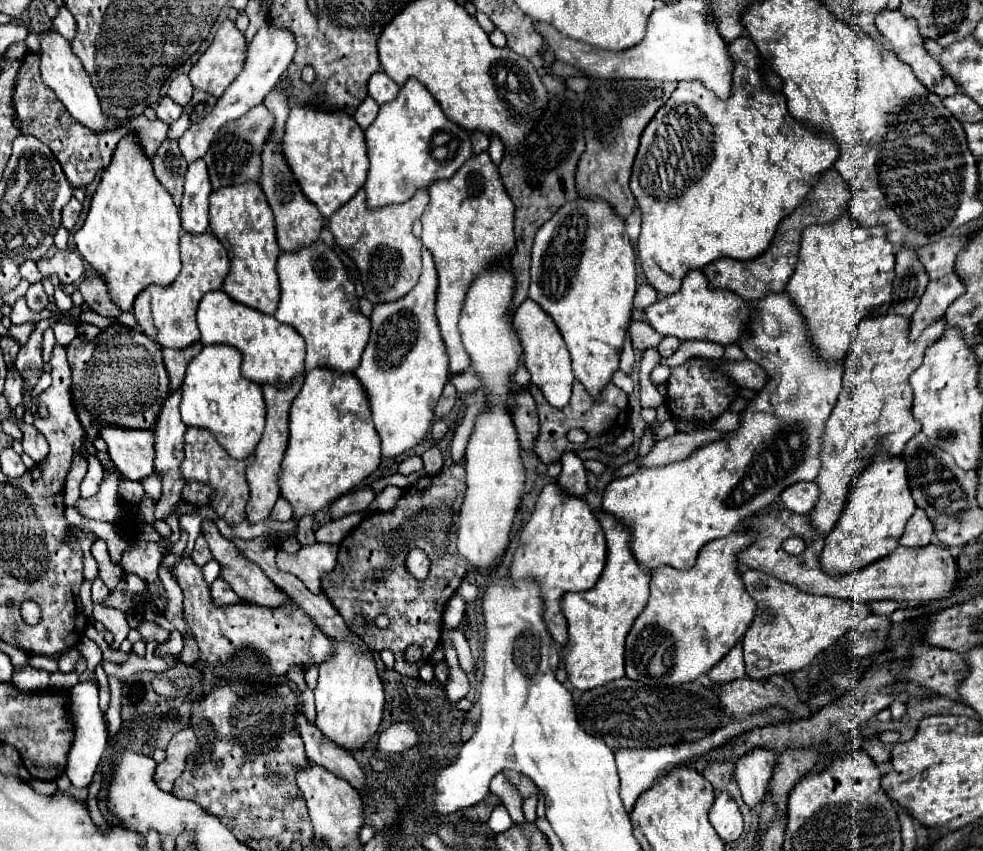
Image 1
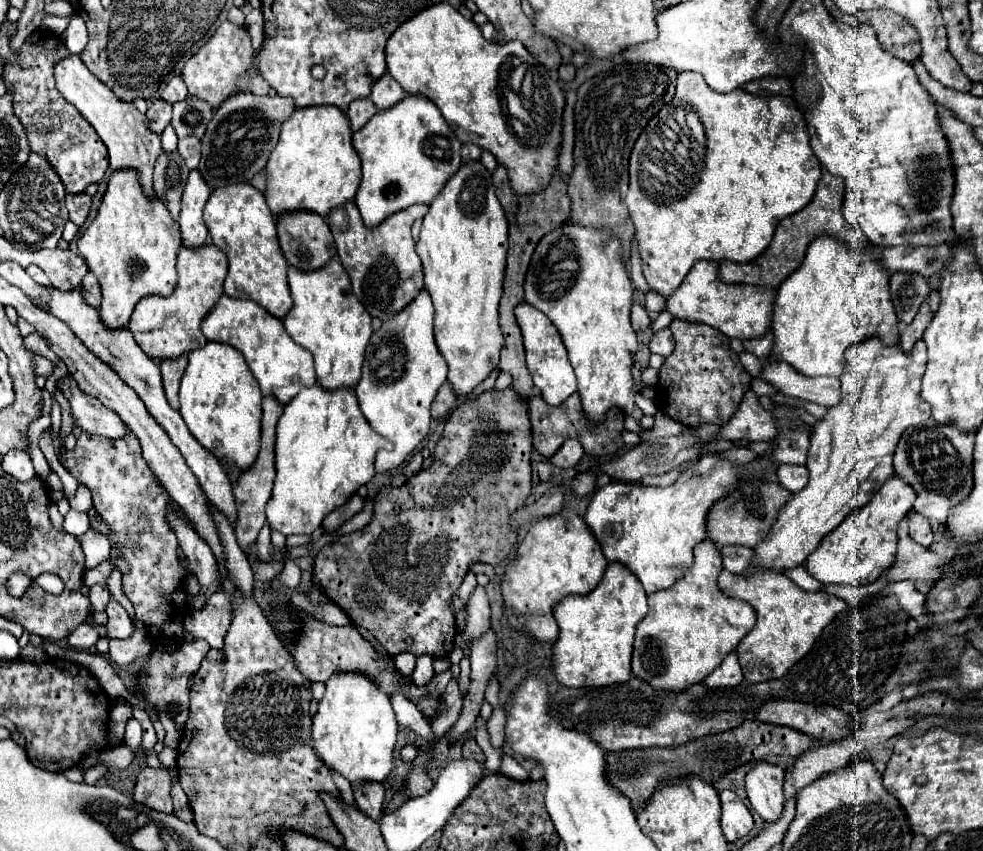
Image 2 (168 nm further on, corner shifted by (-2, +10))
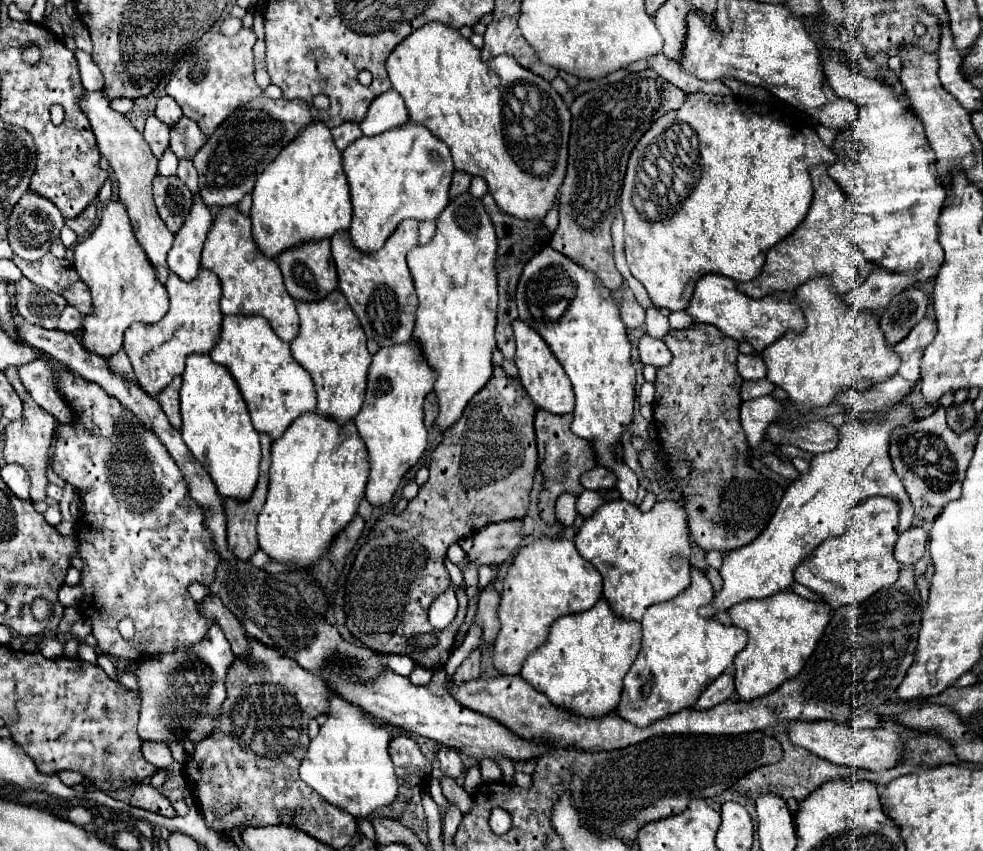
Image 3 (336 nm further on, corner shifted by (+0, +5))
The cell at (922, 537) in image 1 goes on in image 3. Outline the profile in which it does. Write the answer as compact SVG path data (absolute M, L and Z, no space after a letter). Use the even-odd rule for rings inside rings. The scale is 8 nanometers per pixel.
M909 528L895 544L895 558L901 564L915 564L923 558L927 544L927 532L923 528Z

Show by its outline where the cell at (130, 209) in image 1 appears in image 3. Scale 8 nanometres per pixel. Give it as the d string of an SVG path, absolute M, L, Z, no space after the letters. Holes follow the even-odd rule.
M121 200L109 202L93 234L75 246L73 266L93 296L93 310L81 322L83 346L99 356L115 354L123 346L123 332L133 322L159 322L169 308L169 294L157 280L157 272L149 264L145 250L137 244L127 208Z

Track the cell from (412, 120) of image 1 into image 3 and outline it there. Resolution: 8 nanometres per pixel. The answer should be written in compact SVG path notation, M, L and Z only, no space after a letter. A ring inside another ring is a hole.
M411 120L403 126L391 128L385 134L361 136L343 152L343 170L351 188L353 202L353 222L351 222L351 240L361 252L375 252L383 246L389 234L405 218L415 220L435 220L449 202L449 186L453 180L453 160L449 146L443 140L437 140L423 124L413 124Z

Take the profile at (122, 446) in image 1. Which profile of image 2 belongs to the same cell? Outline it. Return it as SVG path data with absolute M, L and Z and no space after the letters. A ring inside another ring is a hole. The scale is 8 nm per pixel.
M65 375L57 381L59 391L69 399L73 423L91 435L103 435L119 439L127 435L127 425L119 419L115 411L99 403L99 399L83 393L71 375Z

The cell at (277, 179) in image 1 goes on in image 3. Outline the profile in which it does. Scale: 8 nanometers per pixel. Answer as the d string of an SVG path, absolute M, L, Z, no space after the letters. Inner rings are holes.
M329 238L303 242L303 244L297 244L289 250L283 250L277 256L277 264L283 272L285 286L295 300L321 300L329 292L337 290L337 272L335 272L335 262L331 256Z

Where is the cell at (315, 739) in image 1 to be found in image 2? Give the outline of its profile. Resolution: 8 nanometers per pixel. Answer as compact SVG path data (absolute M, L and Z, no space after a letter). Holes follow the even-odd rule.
M363 783L363 787L355 787L355 801L359 811L377 823L383 817L383 799L385 791L381 783Z

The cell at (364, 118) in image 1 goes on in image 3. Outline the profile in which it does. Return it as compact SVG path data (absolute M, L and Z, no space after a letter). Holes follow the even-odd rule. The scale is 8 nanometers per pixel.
M341 124L337 128L331 130L333 138L335 138L335 144L339 150L345 150L353 140L361 138L363 132L361 132L361 126L359 124Z

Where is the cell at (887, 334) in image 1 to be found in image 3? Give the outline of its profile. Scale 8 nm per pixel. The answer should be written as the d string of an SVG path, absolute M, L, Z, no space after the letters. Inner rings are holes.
M905 400L897 406L889 406L879 412L881 418L871 418L861 424L845 422L839 430L839 444L835 450L825 454L815 454L809 462L809 472L795 480L779 508L775 510L769 526L745 548L729 552L723 558L719 574L723 578L723 588L715 594L713 604L701 610L703 616L715 616L717 610L727 610L733 604L749 598L767 598L775 592L787 590L793 584L795 568L827 538L841 536L849 524L849 512L855 504L871 496L889 496L899 504L899 534L911 528L913 506L909 496L889 464L889 432L893 428L903 428L915 422L915 408Z

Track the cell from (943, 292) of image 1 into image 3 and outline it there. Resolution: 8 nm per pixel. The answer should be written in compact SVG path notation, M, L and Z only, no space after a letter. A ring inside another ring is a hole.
M923 318L901 342L893 346L901 356L899 374L905 380L909 382L919 380L919 358L921 358L923 348L933 340L933 336L935 336L935 320Z

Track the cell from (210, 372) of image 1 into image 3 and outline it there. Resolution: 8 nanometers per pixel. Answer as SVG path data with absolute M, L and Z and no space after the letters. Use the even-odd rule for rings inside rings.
M191 354L183 372L181 398L181 434L193 456L205 466L223 498L247 500L259 476L261 448L259 432L251 424L247 404L233 376L207 354Z

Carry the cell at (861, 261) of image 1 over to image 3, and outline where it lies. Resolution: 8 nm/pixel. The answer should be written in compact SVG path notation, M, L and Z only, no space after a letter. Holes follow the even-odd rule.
M815 276L813 280L801 284L793 292L793 298L805 314L807 328L803 332L789 330L777 342L769 344L761 352L761 356L763 356L763 362L767 366L767 380L773 382L775 386L783 388L789 394L789 400L793 404L797 404L799 412L809 412L815 406L831 404L839 388L849 386L849 388L865 390L871 384L883 382L887 378L891 378L893 374L897 374L901 358L893 350L893 346L889 346L885 342L885 334L881 332L881 326L879 326L879 316L871 310L855 310L853 306L845 304L843 296L833 290L829 276Z

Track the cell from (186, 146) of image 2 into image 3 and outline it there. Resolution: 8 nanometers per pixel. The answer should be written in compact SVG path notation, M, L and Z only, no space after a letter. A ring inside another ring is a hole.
M179 160L179 168L177 168L177 176L189 186L191 192L197 192L197 170L193 166L193 160Z

